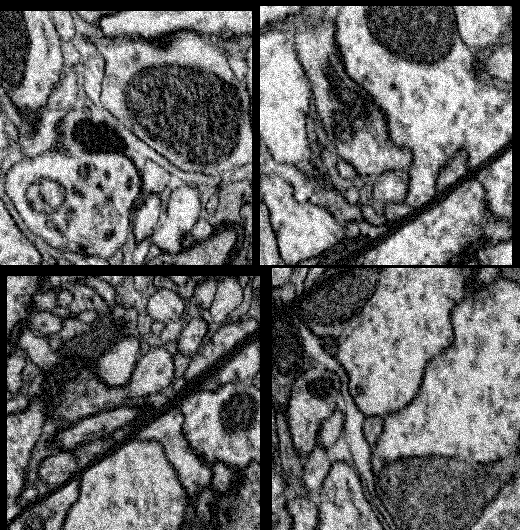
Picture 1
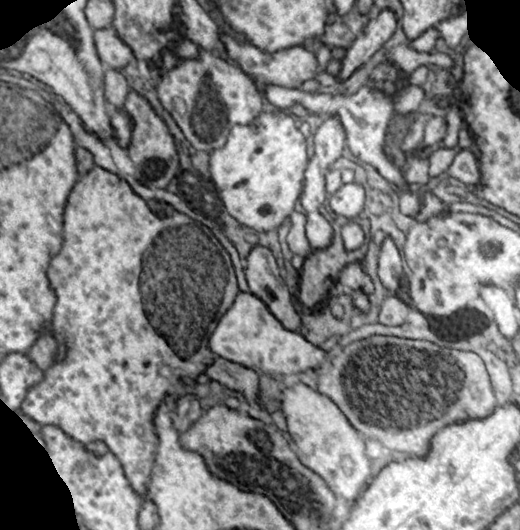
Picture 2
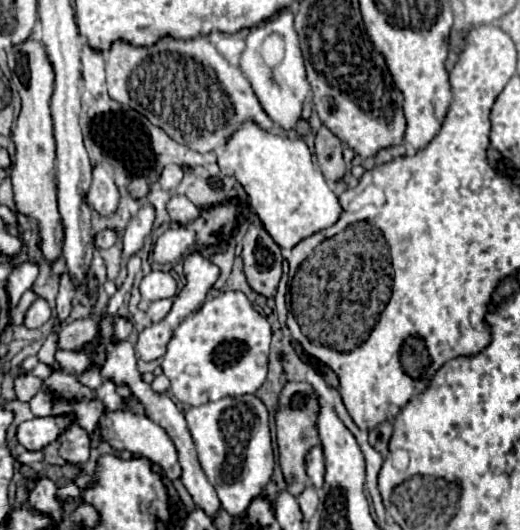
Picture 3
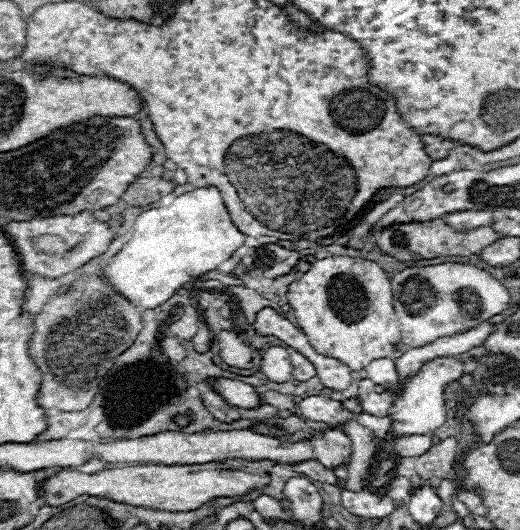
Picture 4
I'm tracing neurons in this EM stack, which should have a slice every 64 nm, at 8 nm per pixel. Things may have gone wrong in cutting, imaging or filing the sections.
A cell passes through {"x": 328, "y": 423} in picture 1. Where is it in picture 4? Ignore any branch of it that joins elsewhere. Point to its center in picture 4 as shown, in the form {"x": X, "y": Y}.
{"x": 465, "y": 220}

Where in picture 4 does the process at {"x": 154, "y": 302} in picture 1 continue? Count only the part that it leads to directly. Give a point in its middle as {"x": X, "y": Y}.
{"x": 276, "y": 363}

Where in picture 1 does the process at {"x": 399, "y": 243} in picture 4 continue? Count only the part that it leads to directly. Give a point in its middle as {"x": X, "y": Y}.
{"x": 312, "y": 402}

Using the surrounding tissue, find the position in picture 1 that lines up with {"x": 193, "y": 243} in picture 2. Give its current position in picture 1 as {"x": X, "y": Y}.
{"x": 313, "y": 304}

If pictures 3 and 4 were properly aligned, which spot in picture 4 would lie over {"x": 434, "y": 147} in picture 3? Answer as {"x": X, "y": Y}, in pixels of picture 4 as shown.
{"x": 149, "y": 87}

